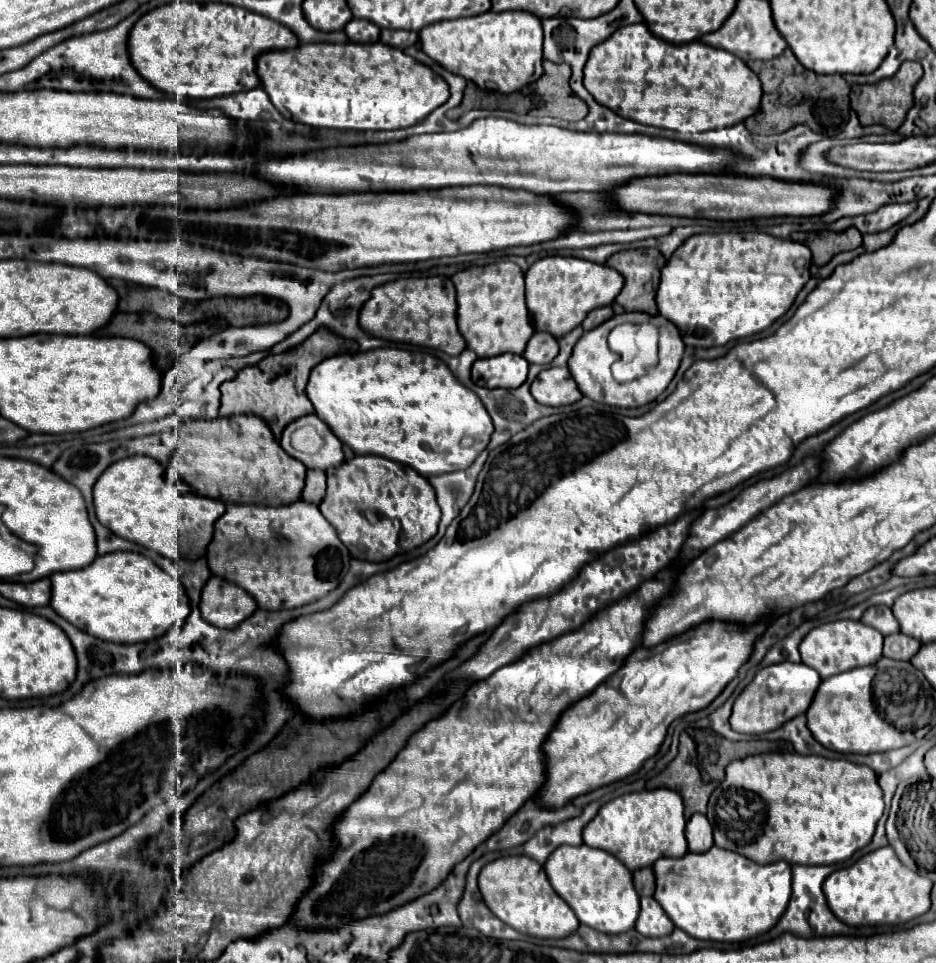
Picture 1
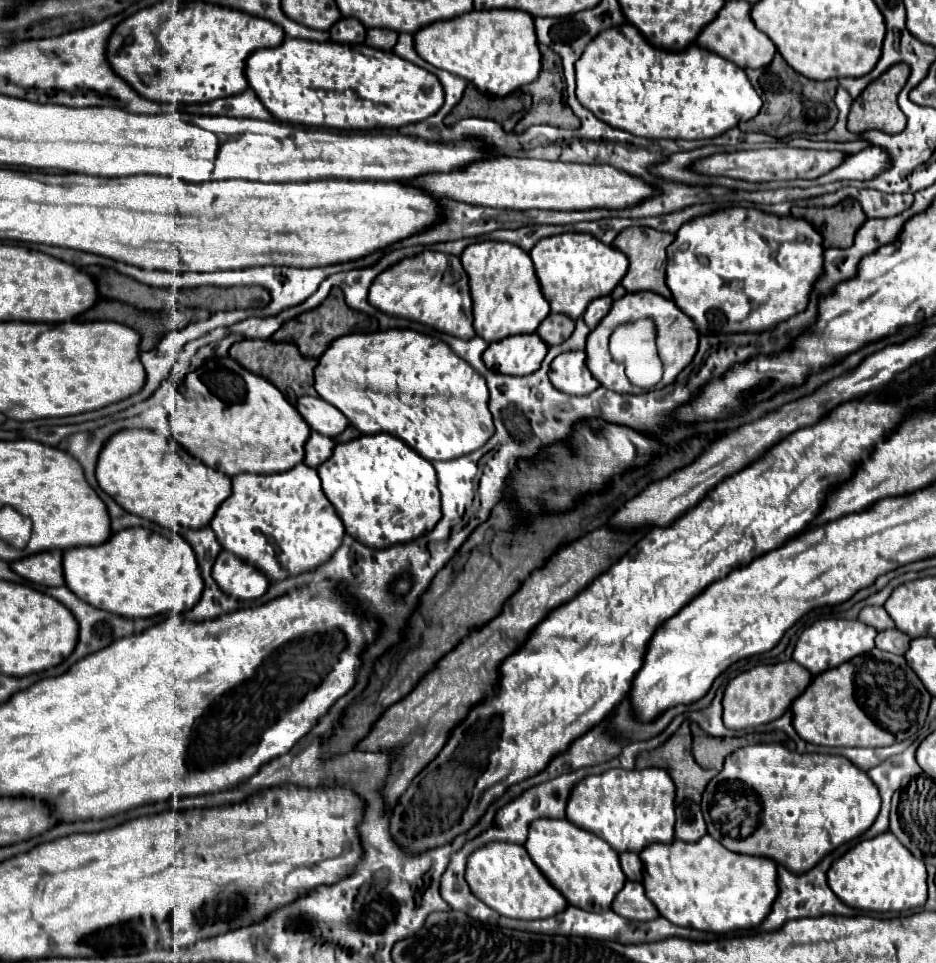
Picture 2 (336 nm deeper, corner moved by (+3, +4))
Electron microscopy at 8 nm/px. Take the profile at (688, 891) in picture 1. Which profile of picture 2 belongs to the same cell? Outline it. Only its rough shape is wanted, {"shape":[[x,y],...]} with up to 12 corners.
{"shape":[[712,836],[640,852],[644,890],[682,928],[758,928],[776,862]]}

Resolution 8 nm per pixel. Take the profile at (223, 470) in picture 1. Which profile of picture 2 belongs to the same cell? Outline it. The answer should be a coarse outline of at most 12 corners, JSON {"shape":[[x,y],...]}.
{"shape":[[212,358],[164,398],[172,436],[230,478],[304,460],[278,388]]}

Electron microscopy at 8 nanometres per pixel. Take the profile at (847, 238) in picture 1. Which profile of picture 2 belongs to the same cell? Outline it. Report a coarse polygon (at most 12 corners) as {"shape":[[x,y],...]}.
{"shape":[[856,200],[832,208],[792,206],[824,248],[852,246],[866,216]]}

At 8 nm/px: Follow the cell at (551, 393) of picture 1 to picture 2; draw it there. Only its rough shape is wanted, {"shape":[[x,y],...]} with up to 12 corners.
{"shape":[[582,350],[556,356],[548,378],[558,392],[584,396],[600,386]]}

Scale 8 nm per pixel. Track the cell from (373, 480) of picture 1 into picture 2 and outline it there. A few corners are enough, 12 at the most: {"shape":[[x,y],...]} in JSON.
{"shape":[[394,436],[320,464],[346,534],[370,548],[442,518],[432,464]]}

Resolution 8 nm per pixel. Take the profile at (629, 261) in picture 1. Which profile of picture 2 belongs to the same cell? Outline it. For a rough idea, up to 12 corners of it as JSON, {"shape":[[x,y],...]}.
{"shape":[[626,228],[614,246],[630,260],[626,292],[672,298],[666,246],[674,234]]}

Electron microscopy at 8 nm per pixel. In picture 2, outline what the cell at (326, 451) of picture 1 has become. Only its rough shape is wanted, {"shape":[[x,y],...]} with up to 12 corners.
{"shape":[[302,396],[296,410],[314,432],[336,438],[346,416],[322,398]]}

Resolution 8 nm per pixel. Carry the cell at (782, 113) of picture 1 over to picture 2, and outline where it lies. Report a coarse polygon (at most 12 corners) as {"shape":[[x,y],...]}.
{"shape":[[780,54],[744,72],[764,104],[742,132],[828,132],[838,80],[810,80]]}

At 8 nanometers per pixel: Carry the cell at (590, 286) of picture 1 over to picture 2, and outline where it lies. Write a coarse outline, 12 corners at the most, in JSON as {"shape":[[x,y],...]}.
{"shape":[[592,234],[542,238],[530,258],[552,314],[580,318],[628,270]]}

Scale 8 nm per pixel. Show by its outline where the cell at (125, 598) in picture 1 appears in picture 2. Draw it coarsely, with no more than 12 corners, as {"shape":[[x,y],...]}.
{"shape":[[180,536],[64,552],[66,586],[122,618],[184,614],[204,588]]}

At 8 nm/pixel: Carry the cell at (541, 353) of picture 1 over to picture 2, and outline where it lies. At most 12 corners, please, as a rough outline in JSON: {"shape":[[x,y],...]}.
{"shape":[[548,314],[536,334],[548,346],[562,344],[574,320]]}

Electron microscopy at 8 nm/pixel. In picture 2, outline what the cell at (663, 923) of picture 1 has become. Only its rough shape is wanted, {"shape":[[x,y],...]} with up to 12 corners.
{"shape":[[630,882],[612,902],[622,918],[656,920],[656,906],[644,896],[642,882]]}

